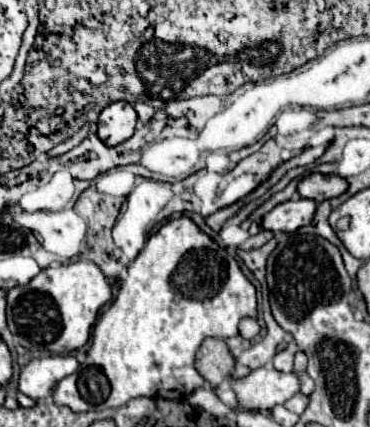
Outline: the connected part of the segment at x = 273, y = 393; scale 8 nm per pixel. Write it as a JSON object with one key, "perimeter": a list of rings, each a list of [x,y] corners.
{"perimeter":[[[260,367],[244,379],[230,379],[238,395],[240,407],[248,411],[270,411],[274,405],[284,405],[300,391],[298,373],[282,373]]]}

